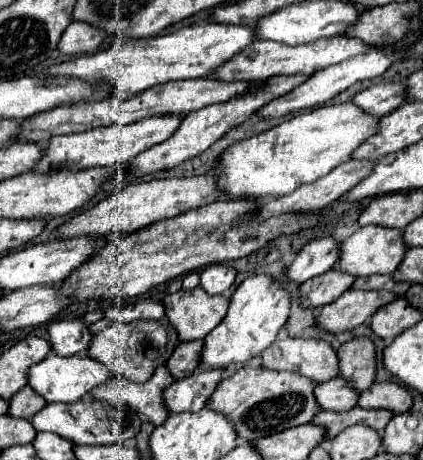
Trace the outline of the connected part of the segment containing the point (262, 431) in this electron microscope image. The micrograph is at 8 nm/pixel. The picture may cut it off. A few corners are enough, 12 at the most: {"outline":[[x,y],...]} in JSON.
{"outline":[[246,363],[208,407],[238,441],[310,423],[316,383]]}

